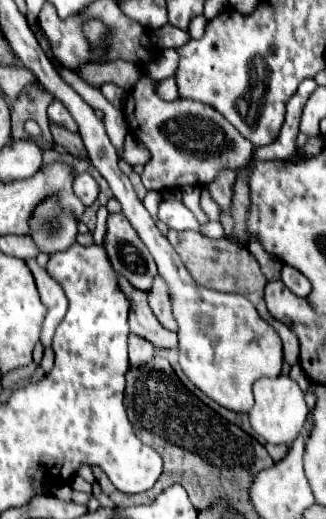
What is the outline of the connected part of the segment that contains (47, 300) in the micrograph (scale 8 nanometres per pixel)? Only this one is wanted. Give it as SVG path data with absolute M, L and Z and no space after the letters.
M26 258L24 262L26 262L26 266L30 268L30 272L32 272L34 280L36 280L42 304L46 304L46 308L48 308L48 314L46 314L44 324L42 324L40 342L42 342L42 346L50 346L54 330L62 322L62 318L64 318L64 314L68 310L68 300L66 300L66 294L64 294L62 286L46 272L44 266L40 266L36 262L36 258Z

